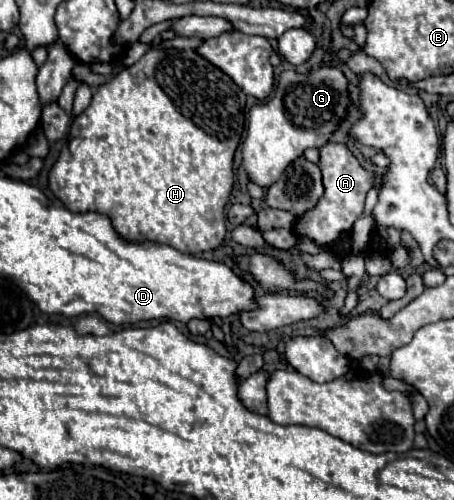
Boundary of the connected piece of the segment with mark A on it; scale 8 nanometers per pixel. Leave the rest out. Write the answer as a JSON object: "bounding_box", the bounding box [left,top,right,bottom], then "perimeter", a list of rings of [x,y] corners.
{"bounding_box":[293,142,375,248],"perimeter":[[[329,142],[329,144],[321,146],[319,152],[321,152],[321,158],[319,158],[317,166],[321,168],[325,190],[323,190],[323,196],[319,198],[319,202],[295,220],[293,232],[299,238],[309,238],[323,248],[331,248],[337,244],[339,238],[347,238],[355,220],[363,214],[365,194],[375,184],[375,172],[363,168],[359,164],[359,160],[355,158],[355,154],[345,144]]]}

